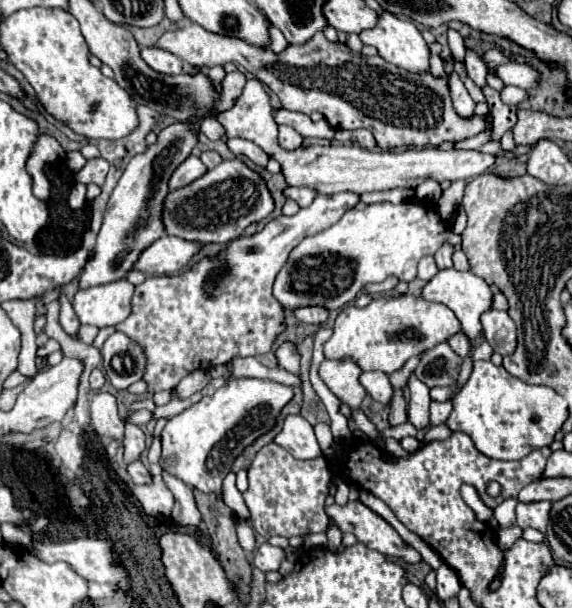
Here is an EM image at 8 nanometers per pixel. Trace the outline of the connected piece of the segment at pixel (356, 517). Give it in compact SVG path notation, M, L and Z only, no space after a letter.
M360 499L348 501L346 505L336 505L336 503L328 505L328 507L324 507L324 511L328 515L328 527L338 525L338 529L342 533L354 533L358 543L364 543L366 547L370 547L374 551L380 551L384 555L390 555L390 557L402 557L406 563L420 563L422 561L420 553L414 547L406 545L404 539L396 533L396 529L390 523L386 523L380 515L376 515L370 507L366 507Z

